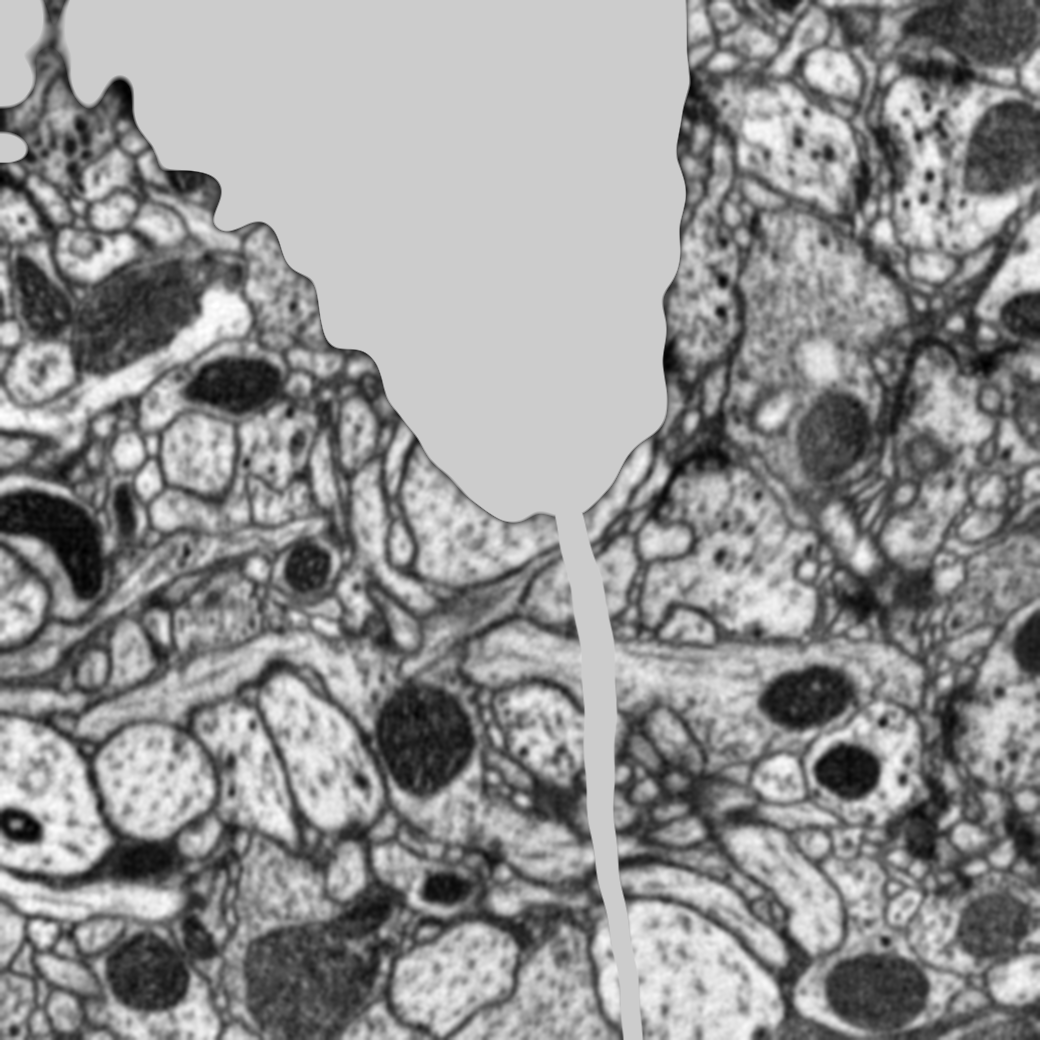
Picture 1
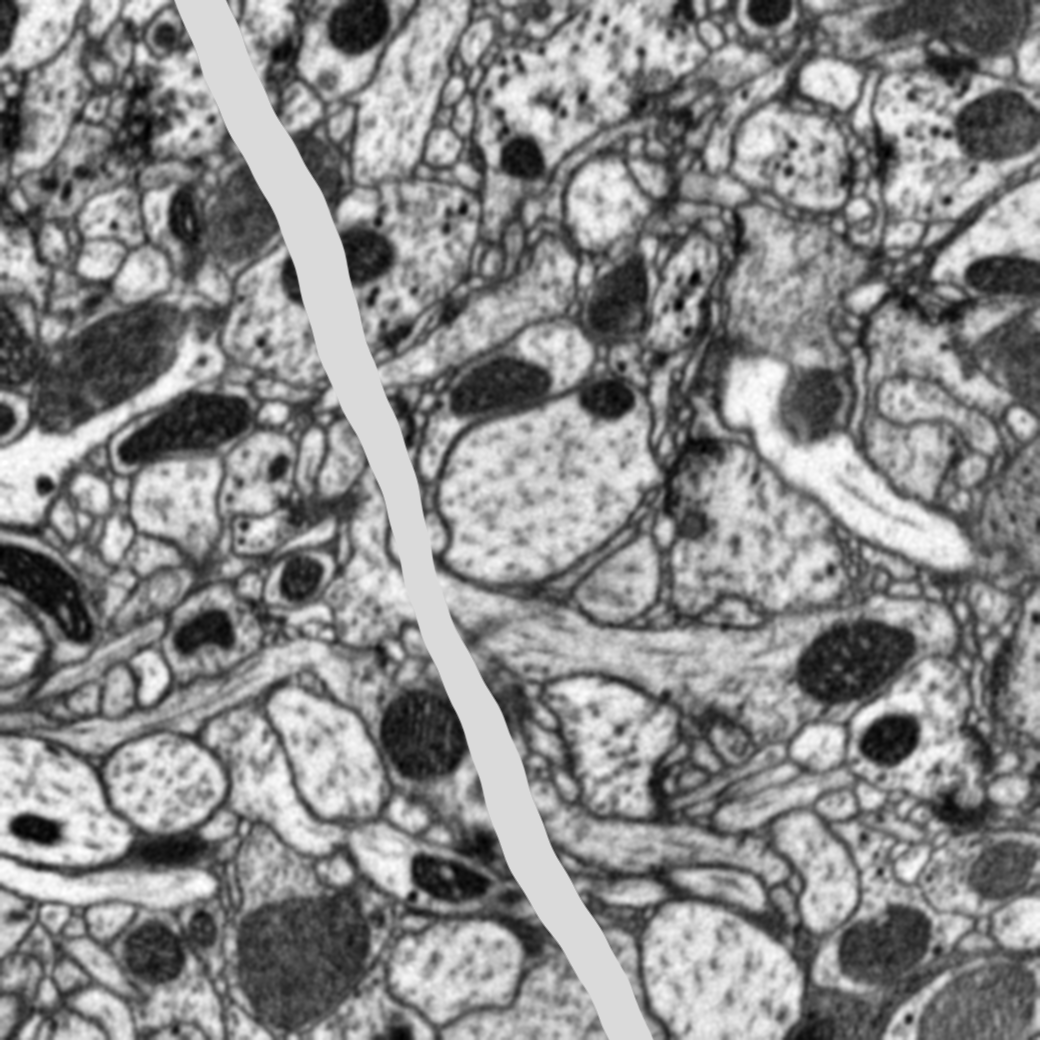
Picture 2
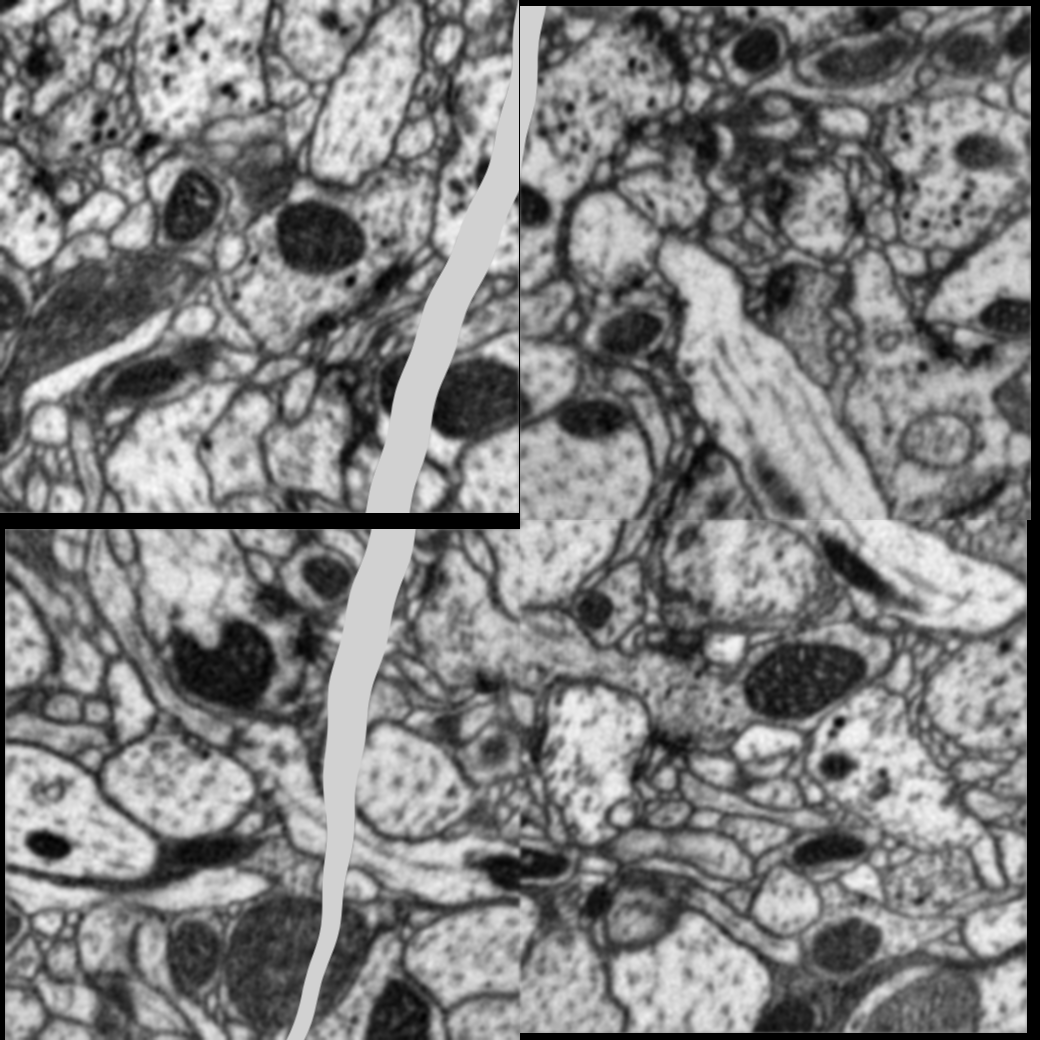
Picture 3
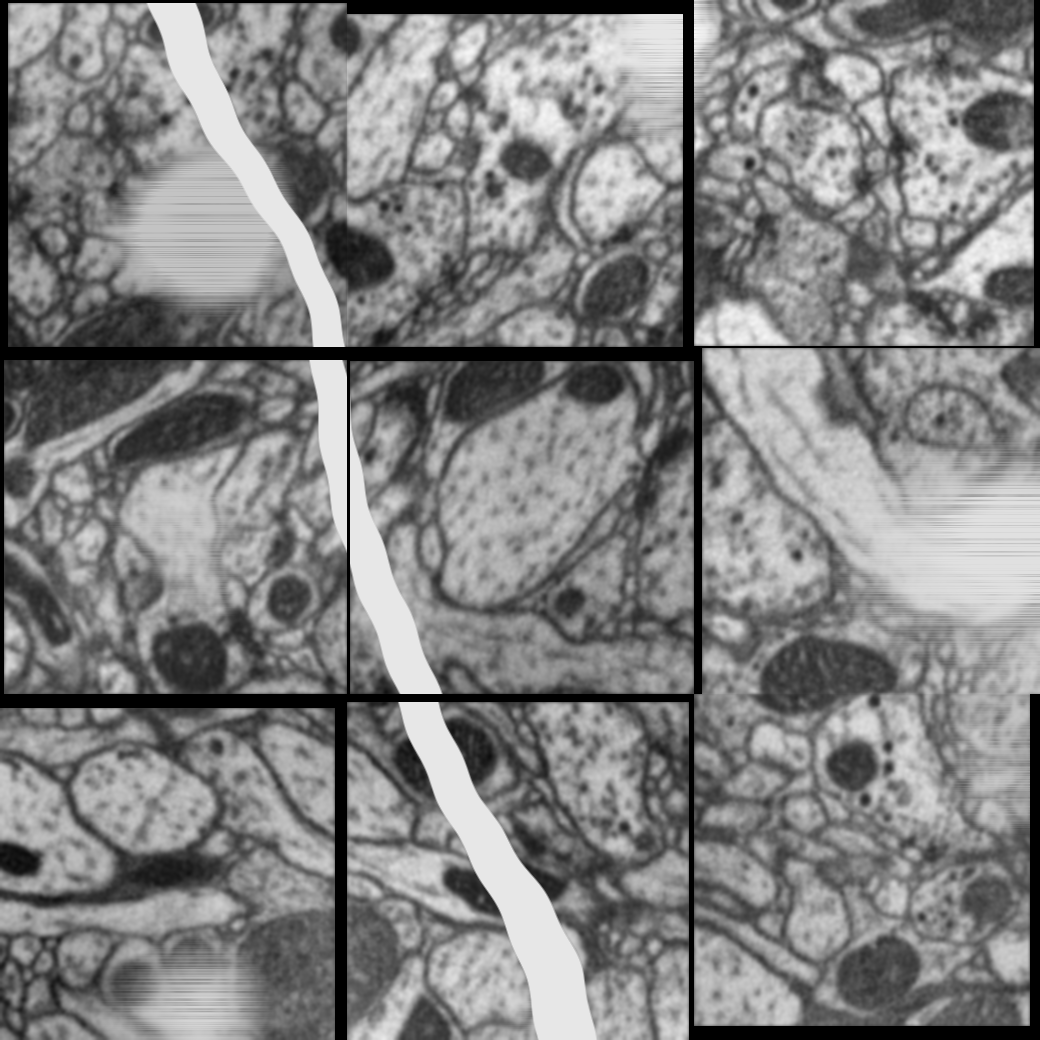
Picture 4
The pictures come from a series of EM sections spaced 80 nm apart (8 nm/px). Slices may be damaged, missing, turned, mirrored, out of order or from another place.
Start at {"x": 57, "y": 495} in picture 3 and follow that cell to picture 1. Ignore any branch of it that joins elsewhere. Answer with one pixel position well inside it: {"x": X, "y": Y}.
{"x": 149, "y": 481}

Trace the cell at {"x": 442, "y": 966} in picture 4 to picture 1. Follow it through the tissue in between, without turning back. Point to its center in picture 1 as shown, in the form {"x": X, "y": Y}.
{"x": 465, "y": 969}

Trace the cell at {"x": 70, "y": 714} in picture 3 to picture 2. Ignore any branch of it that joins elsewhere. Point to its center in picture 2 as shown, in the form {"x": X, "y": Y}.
{"x": 85, "y": 701}

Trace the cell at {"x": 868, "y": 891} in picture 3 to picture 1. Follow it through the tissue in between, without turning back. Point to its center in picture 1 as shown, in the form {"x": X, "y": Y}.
{"x": 901, "y": 910}

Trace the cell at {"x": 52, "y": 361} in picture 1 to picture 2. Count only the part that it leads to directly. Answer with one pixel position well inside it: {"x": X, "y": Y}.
{"x": 0, "y": 417}

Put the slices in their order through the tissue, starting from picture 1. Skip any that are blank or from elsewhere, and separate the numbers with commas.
1, 2, 4, 3

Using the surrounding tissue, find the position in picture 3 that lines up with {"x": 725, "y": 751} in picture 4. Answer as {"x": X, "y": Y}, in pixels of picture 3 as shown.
{"x": 716, "y": 754}

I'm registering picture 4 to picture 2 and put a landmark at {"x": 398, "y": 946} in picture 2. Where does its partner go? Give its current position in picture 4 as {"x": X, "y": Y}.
{"x": 430, "y": 950}

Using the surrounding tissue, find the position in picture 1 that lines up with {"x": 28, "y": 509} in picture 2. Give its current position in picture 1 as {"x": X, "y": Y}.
{"x": 63, "y": 460}

